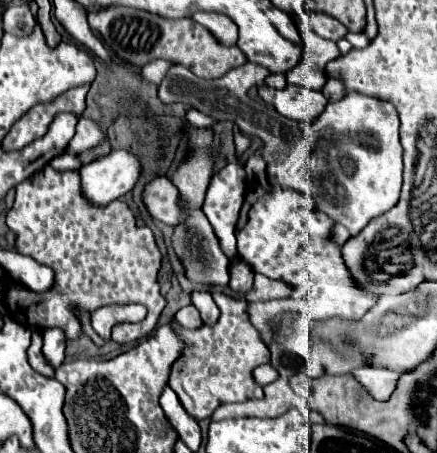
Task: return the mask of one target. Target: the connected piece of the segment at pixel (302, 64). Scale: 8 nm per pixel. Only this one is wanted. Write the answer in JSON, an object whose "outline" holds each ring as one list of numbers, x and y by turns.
{"outline":[[303,35,303,41,303,57,291,71,285,73,287,83,325,85,325,65,340,55,337,44,319,35]]}

